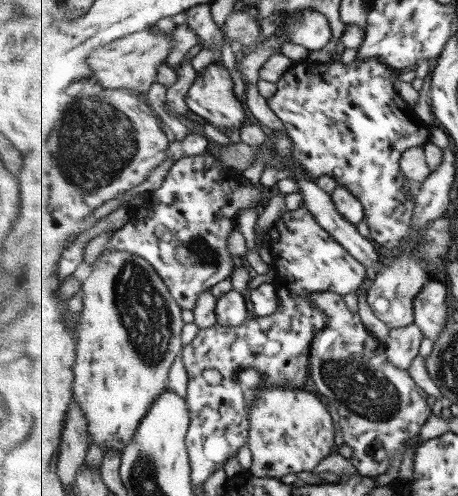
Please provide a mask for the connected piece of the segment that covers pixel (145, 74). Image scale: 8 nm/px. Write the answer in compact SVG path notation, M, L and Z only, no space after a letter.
M147 28L91 51L86 63L92 70L92 76L105 88L127 88L132 90L135 96L147 94L153 82L156 82L159 64L167 62L167 54L173 48L173 33L161 32L153 33Z

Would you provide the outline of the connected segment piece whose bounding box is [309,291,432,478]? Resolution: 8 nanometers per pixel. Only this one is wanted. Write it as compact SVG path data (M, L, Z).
M331 291L313 293L311 301L329 317L328 326L315 335L309 352L310 376L315 384L314 388L333 405L334 415L343 435L343 446L348 446L353 451L351 462L357 474L369 478L387 474L391 468L391 456L404 447L406 441L419 435L419 430L430 419L432 407L427 404L429 394L415 384L407 370L391 363L385 344L371 335L357 313L353 314L347 308L343 295Z

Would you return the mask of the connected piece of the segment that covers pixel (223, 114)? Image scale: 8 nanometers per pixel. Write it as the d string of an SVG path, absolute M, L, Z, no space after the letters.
M210 63L209 66L206 66L205 70L197 74L184 100L192 113L202 117L205 122L217 128L225 126L229 128L242 128L251 121L245 104L242 104L237 99L237 94L235 94L235 80L233 80L231 72L227 70L227 66L223 63Z

